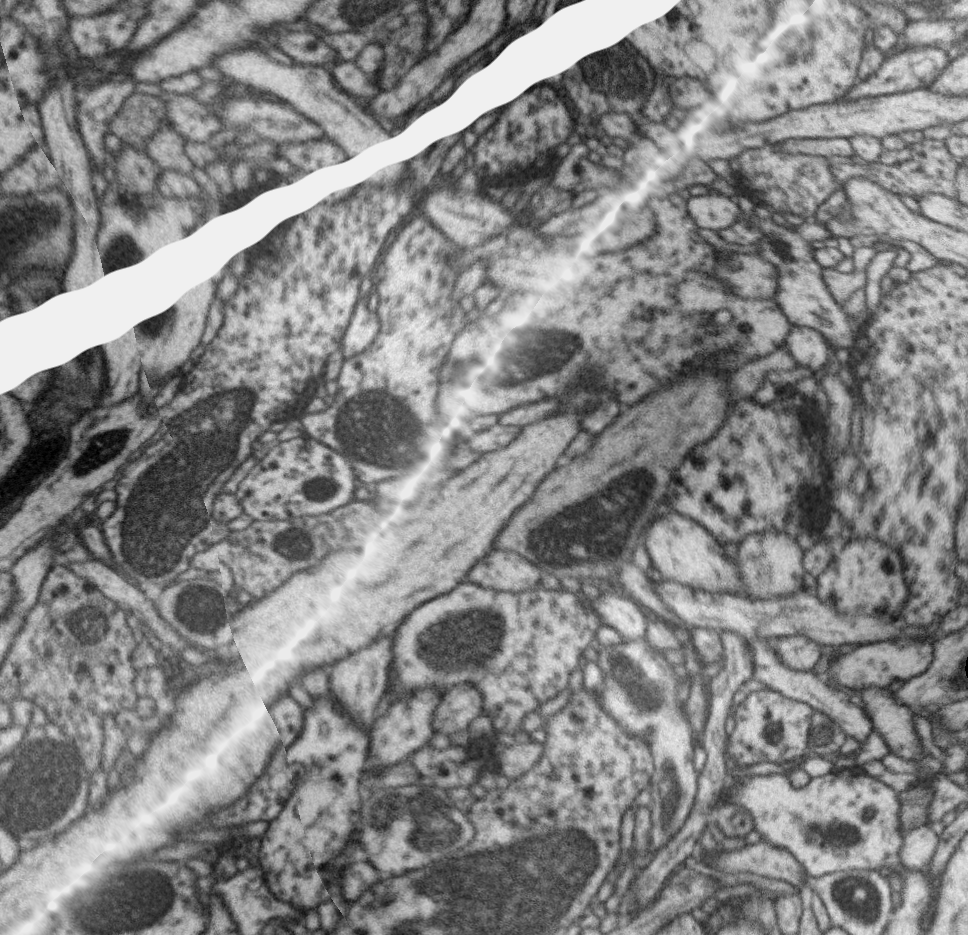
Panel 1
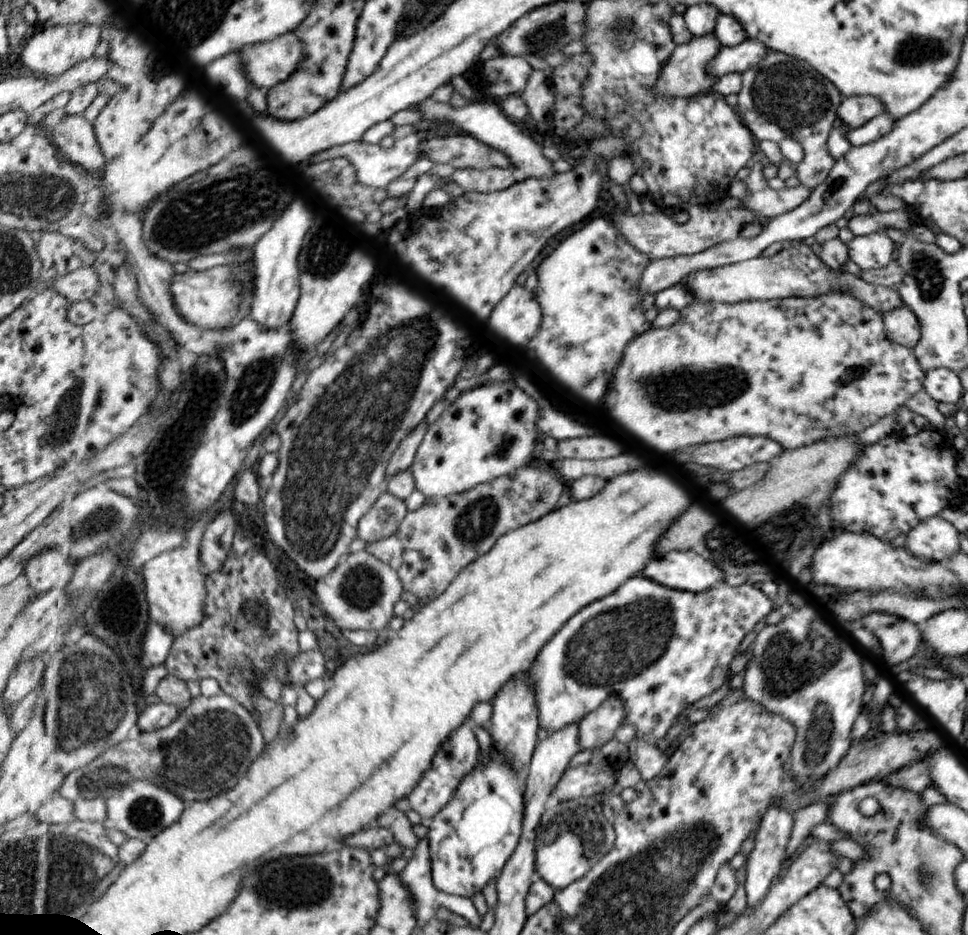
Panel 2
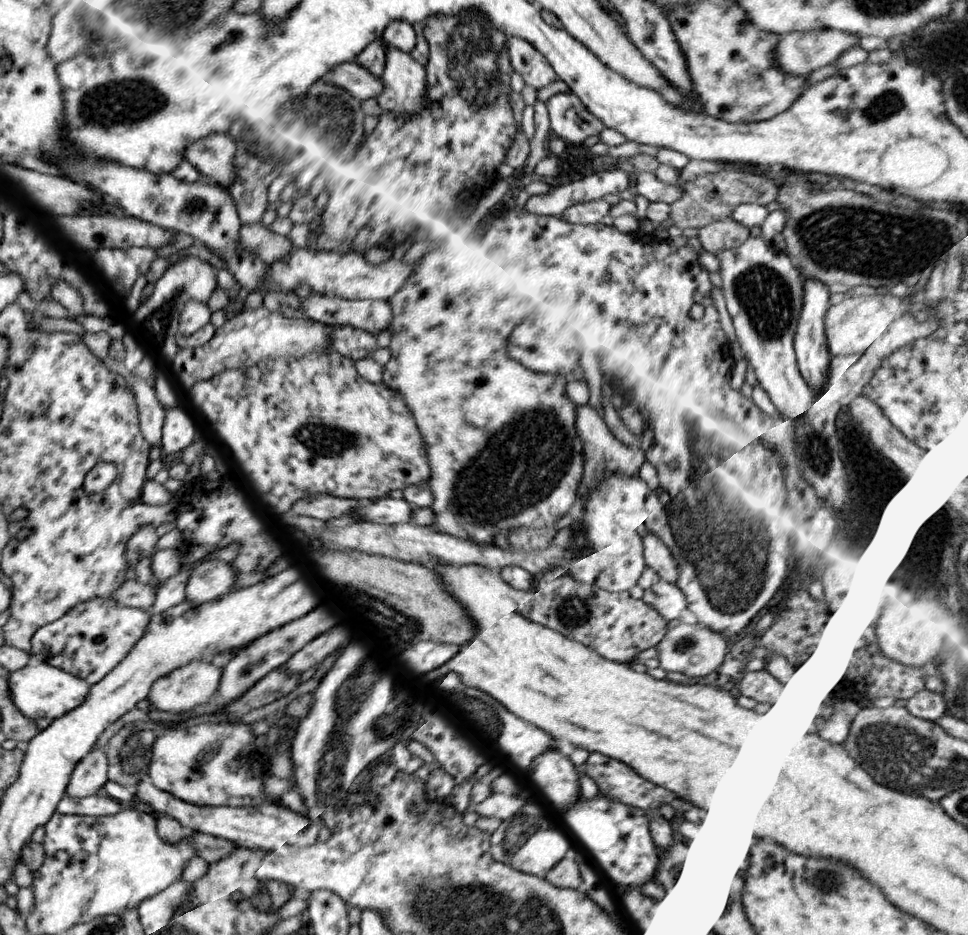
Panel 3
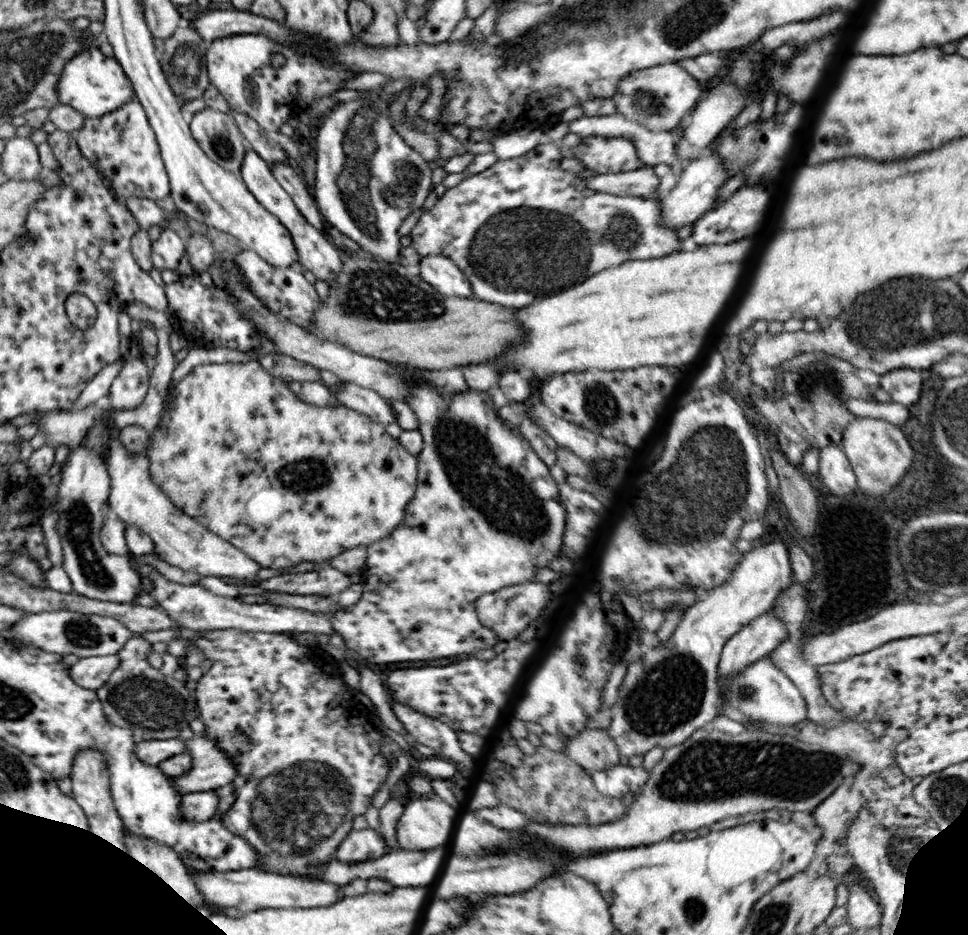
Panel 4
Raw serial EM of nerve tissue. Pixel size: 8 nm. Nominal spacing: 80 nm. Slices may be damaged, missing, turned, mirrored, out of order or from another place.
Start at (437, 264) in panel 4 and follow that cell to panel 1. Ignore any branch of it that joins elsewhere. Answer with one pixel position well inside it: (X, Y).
(505, 572)

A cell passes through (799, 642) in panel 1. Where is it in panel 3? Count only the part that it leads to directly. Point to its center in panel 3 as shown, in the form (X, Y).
(192, 685)

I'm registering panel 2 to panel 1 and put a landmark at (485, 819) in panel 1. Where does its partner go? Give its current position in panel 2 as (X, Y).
(627, 821)

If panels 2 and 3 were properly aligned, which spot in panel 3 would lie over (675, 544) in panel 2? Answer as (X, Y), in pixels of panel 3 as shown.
(440, 628)

